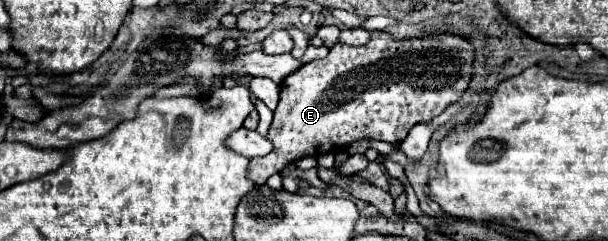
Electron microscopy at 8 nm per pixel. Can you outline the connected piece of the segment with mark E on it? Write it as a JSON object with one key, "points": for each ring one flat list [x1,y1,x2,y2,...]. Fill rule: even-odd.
{"points":[[374,31,372,39,362,47,336,43,328,57,302,65,282,81,280,103,266,139,274,145,266,157,254,157,248,165,248,179,262,185,288,163,302,157,318,157,336,147,346,149,358,139,378,139,386,143,402,143,416,123,426,123,440,115,448,105,460,99,470,83,474,61,472,45,458,35,434,35,424,39,392,39,390,33]]}

